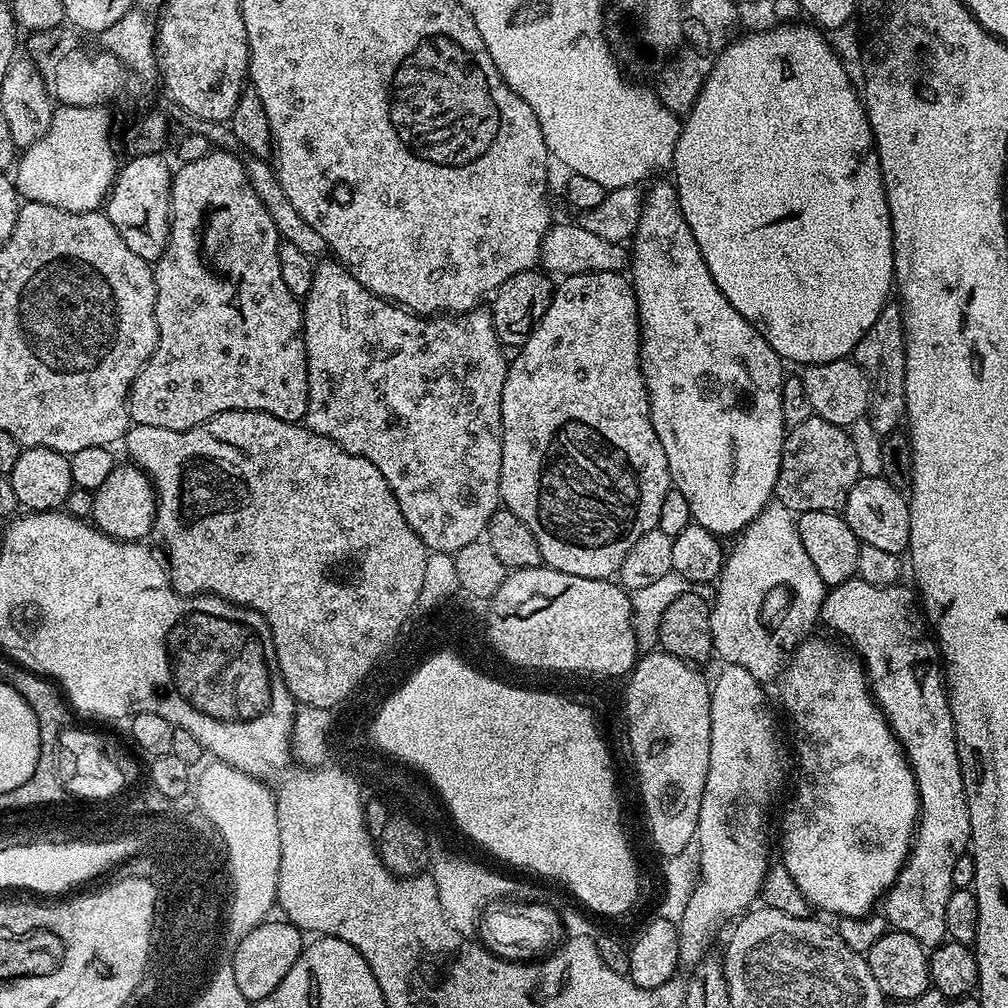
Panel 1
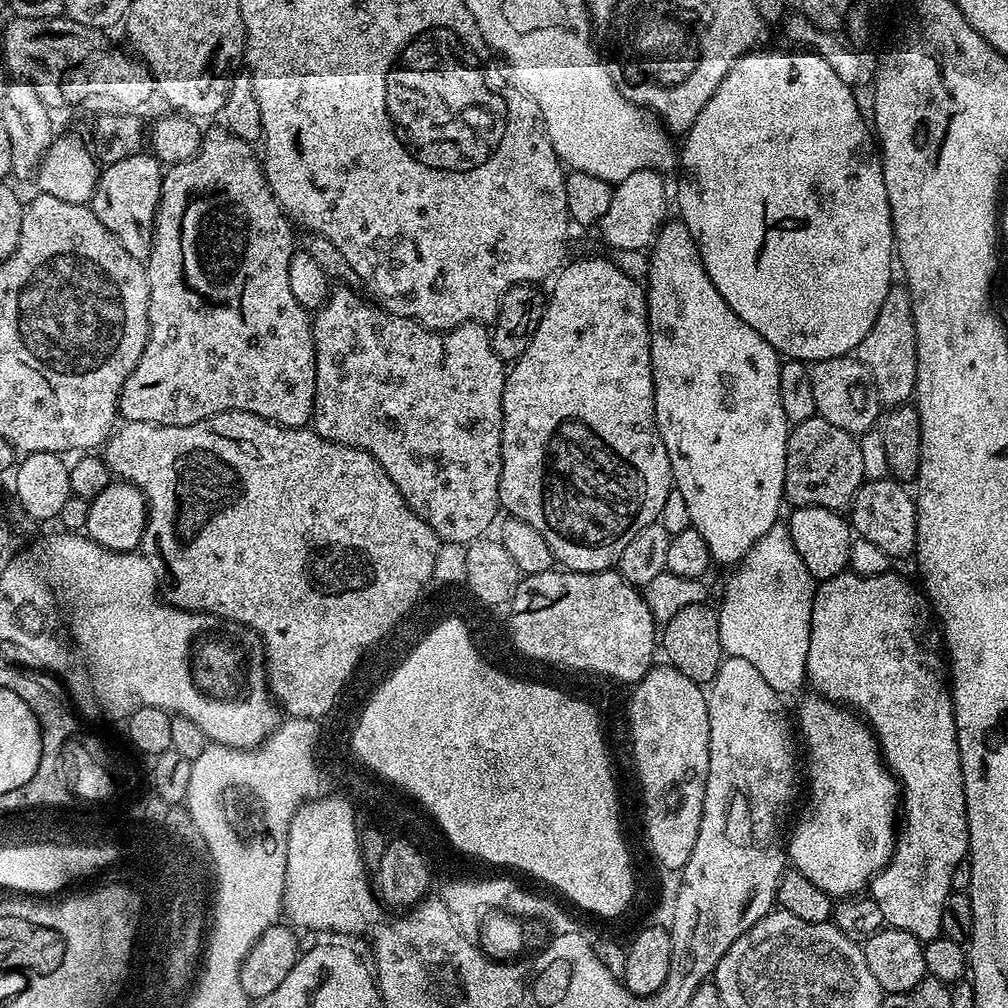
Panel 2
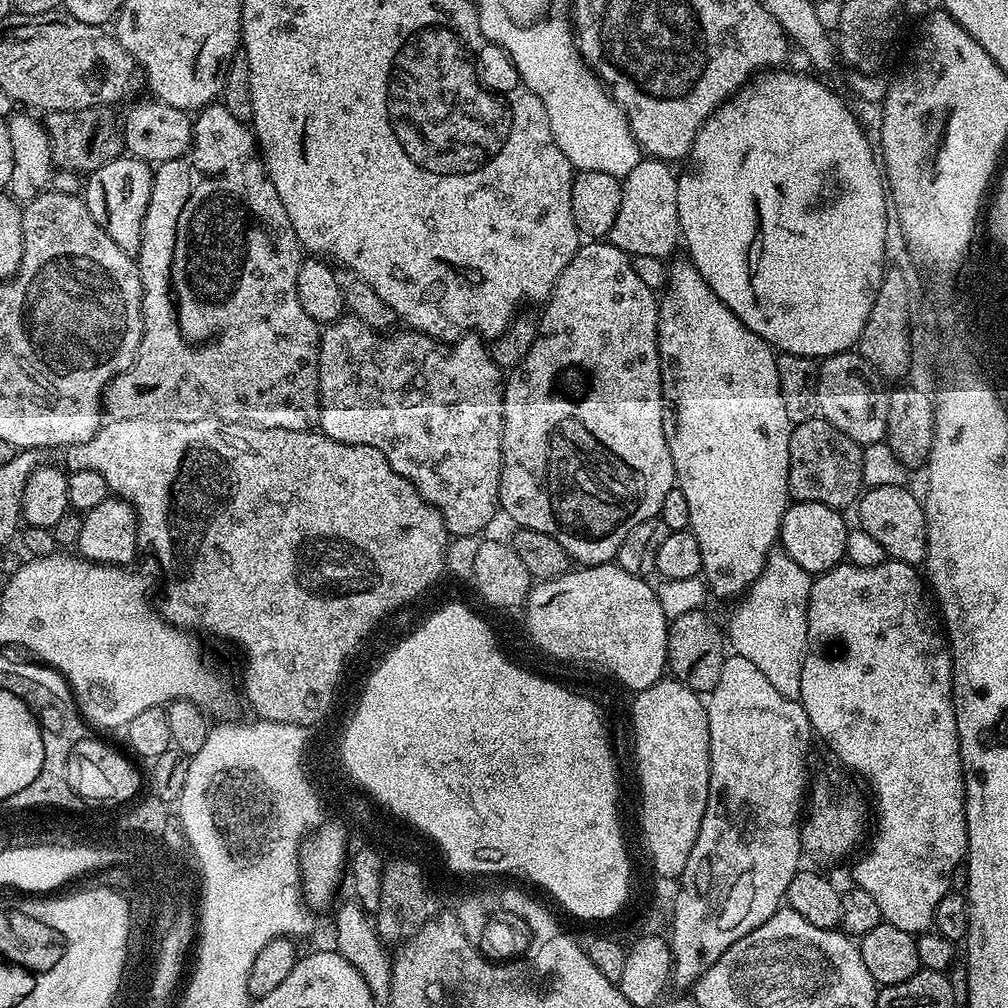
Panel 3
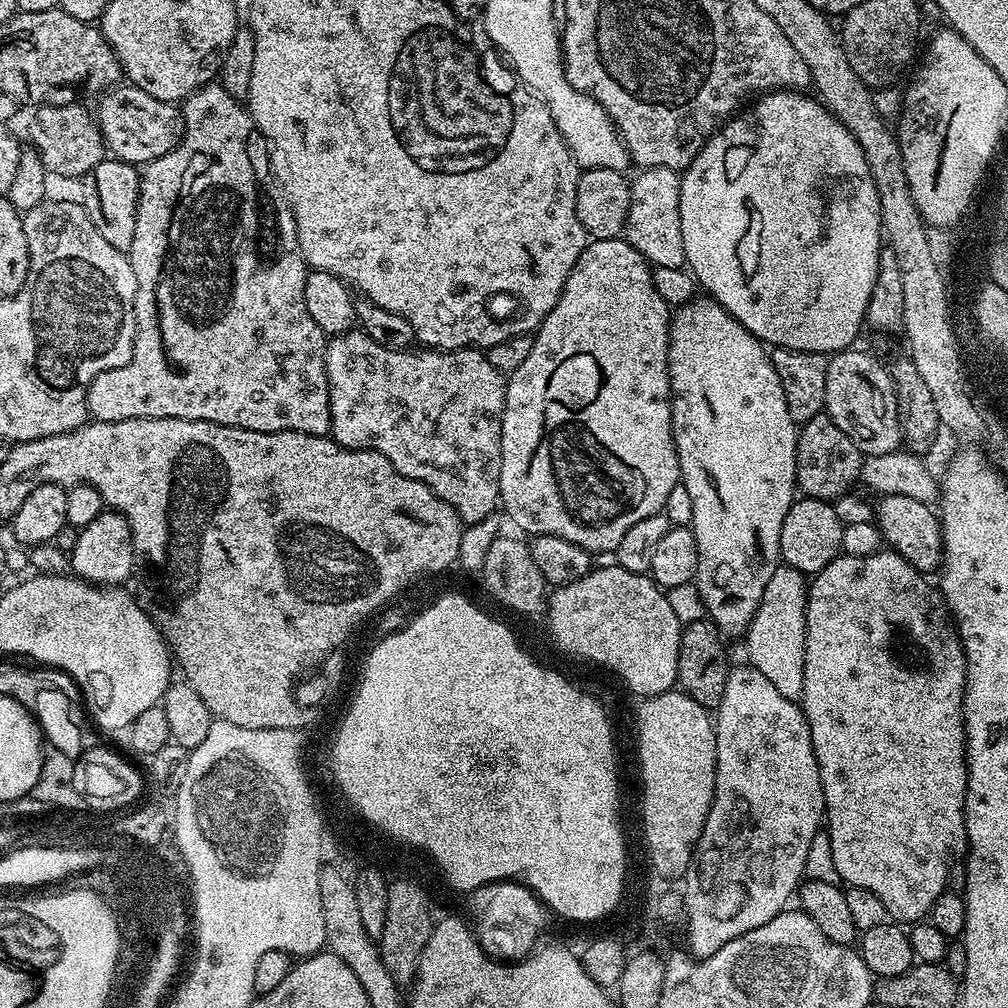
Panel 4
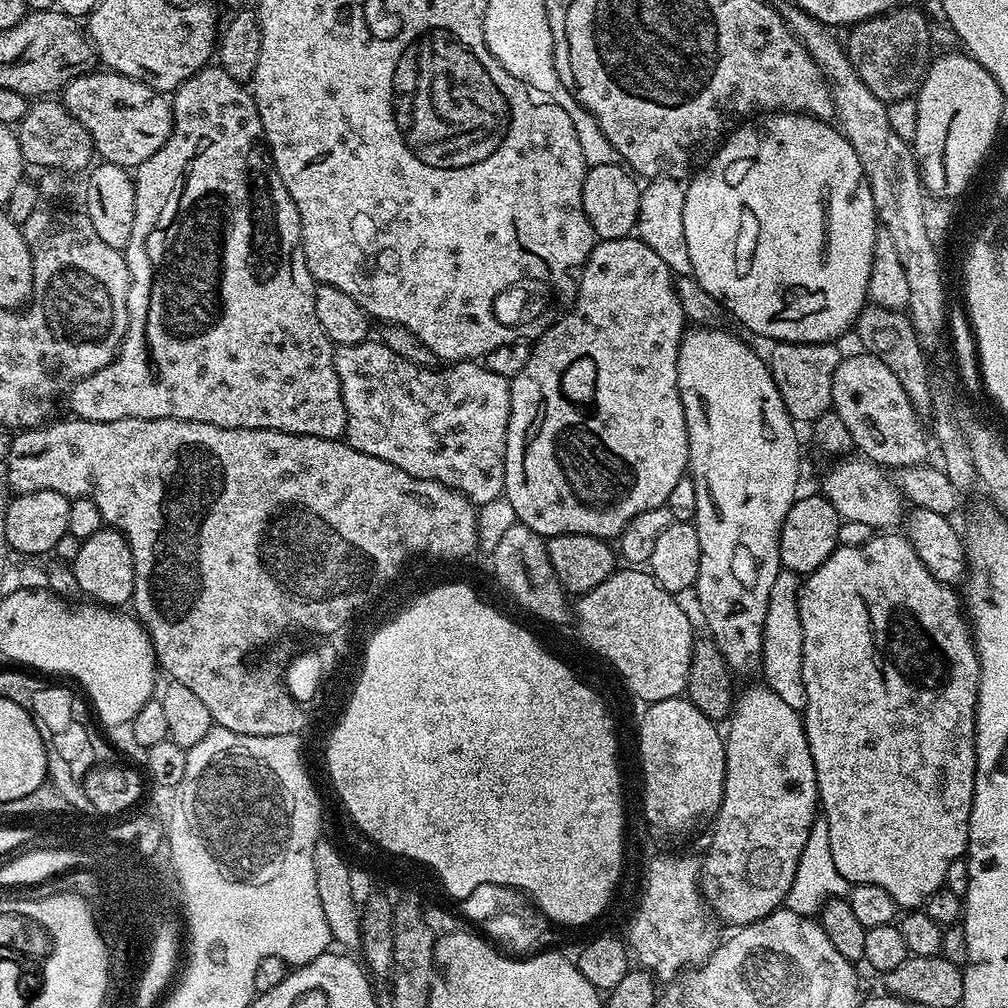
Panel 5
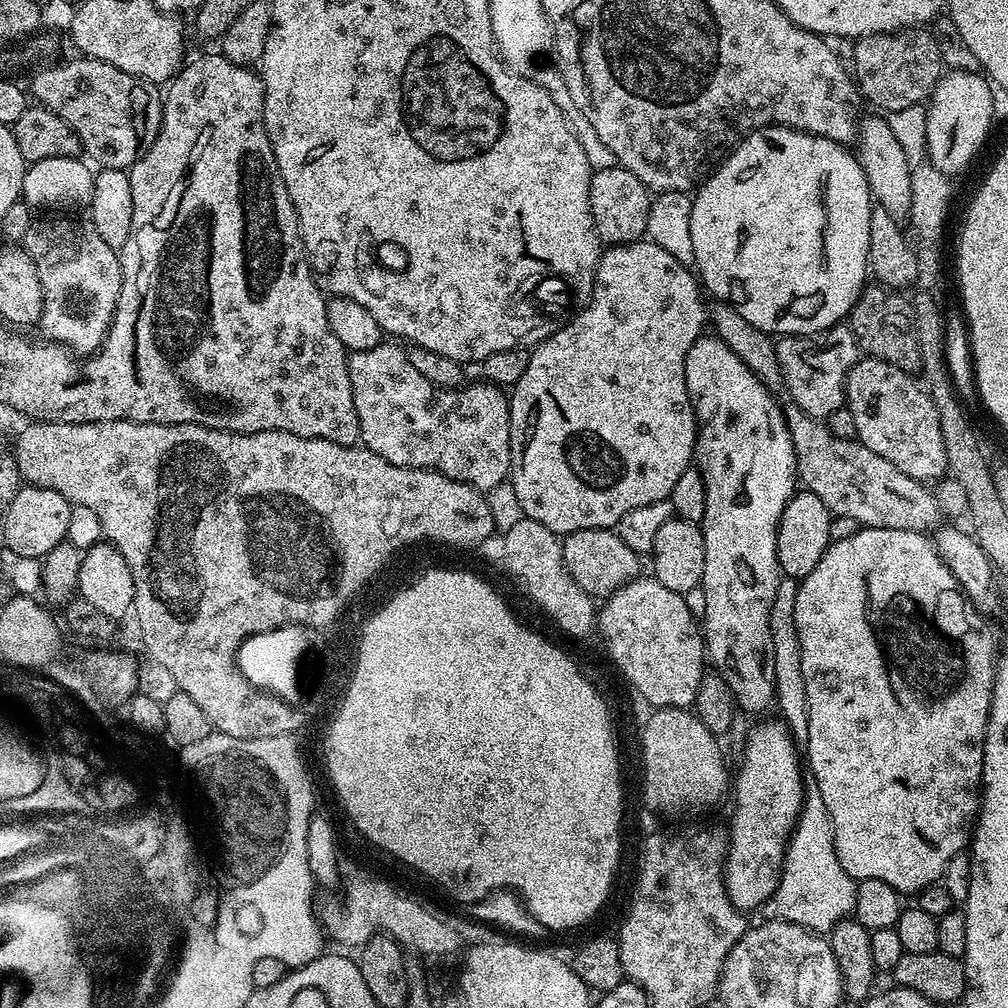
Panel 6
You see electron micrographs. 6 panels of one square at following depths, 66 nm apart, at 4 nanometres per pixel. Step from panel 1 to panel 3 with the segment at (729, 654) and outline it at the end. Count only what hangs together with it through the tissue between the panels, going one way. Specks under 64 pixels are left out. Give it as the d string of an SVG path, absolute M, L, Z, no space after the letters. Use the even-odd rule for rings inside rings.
M782 550L768 555L762 574L739 597L736 609L726 624L726 640L731 651L762 670L787 700L799 700L802 690L802 666L808 649L808 599L813 573L802 570L794 558Z

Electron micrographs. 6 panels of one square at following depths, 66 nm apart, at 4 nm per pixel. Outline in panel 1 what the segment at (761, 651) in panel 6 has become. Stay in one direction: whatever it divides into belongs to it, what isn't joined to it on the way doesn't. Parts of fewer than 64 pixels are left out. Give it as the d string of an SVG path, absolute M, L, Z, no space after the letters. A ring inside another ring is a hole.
M675 183L654 185L649 190L644 205L639 205L638 211L640 221L636 227L636 234L630 241L630 279L638 302L640 365L648 391L654 434L658 434L658 442L662 442L662 450L666 450L666 462L668 463L668 473L672 475L672 487L679 490L682 498L686 498L686 502L690 502L690 514L693 521L706 530L710 530L715 536L732 538L743 532L748 524L758 518L760 512L773 499L776 490L782 462L782 446L786 435L786 425L782 418L782 386L786 379L786 371L784 372L786 364L781 360L780 355L768 345L766 338L762 338L762 334L758 334L758 330L754 330L754 326L750 322L746 322L746 318L742 318L742 314L738 314L738 310L734 310L734 306L730 306L726 294L722 294L722 290L718 290L718 282L714 282L714 278L706 266L706 258L702 258L702 250L698 250L698 242L694 242L694 234L682 214L676 197Z

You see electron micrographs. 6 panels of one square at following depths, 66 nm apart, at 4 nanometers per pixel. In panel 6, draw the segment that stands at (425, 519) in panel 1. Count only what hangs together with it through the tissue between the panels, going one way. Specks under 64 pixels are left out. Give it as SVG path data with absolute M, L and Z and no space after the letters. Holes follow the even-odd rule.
M382 342L378 346L374 346L374 350L353 352L348 357L350 386L354 394L354 410L358 414L358 422L360 423L359 443L363 447L370 449L374 454L386 458L386 462L394 462L394 466L429 468L431 472L440 472L443 476L448 476L452 480L466 482L485 494L491 492L493 488L497 488L499 484L505 483L509 479L512 466L510 426L508 425L509 397L506 395L505 389L498 388L496 385L487 382L479 382L480 384L468 382L459 388L435 388L430 382L426 382L426 378L422 378L422 374L418 374L418 370L414 370L414 366L410 366L403 347L398 346L398 348L395 348L394 345L388 343L392 342Z

